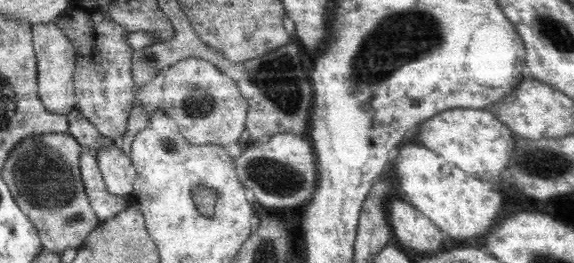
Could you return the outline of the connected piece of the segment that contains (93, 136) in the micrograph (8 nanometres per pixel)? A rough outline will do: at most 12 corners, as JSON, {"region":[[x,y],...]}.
{"region":[[71,109],[68,133],[82,147],[111,148],[105,137],[82,113]]}

